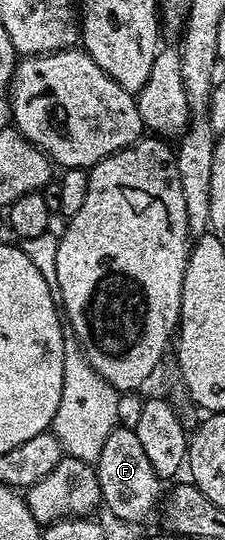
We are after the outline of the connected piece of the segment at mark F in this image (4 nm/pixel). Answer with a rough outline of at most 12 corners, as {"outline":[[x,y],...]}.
{"outline":[[134,429],[111,430],[95,465],[101,504],[133,524],[162,481]]}

